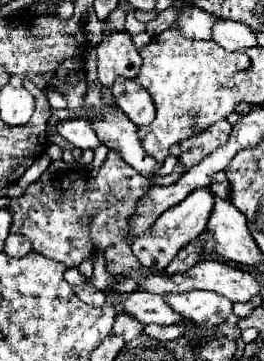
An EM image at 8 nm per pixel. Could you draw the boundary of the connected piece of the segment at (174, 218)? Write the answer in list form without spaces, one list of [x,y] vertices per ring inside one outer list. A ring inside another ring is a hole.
[[[209,186],[197,188],[195,192],[191,192],[183,202],[175,204],[173,208],[165,210],[161,214],[161,218],[157,218],[157,222],[153,224],[153,228],[149,228],[149,232],[145,232],[145,236],[139,236],[131,250],[133,254],[139,258],[139,262],[147,268],[153,270],[161,270],[165,264],[169,264],[169,260],[173,260],[173,256],[191,240],[195,240],[205,228],[207,228],[207,220],[211,216],[215,204],[215,194],[211,192]]]

